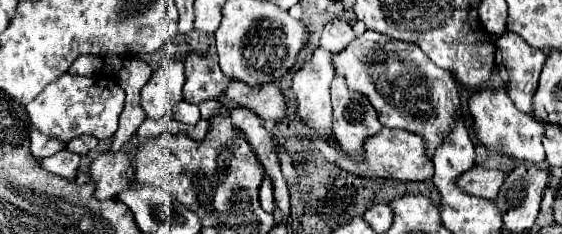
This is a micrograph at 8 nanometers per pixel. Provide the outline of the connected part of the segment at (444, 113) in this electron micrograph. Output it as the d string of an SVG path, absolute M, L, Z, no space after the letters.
M365 31L343 51L333 53L331 59L335 65L335 73L345 77L347 87L351 91L363 93L371 101L383 127L401 127L421 135L427 143L429 157L449 133L453 121L461 117L459 91L453 75L431 63L415 43L397 41L377 31Z

